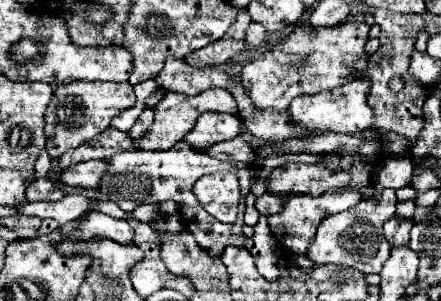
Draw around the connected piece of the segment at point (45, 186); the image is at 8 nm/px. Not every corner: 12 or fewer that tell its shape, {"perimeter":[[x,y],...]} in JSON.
{"perimeter":[[46,177],[26,189],[28,201],[58,201],[58,183]]}

